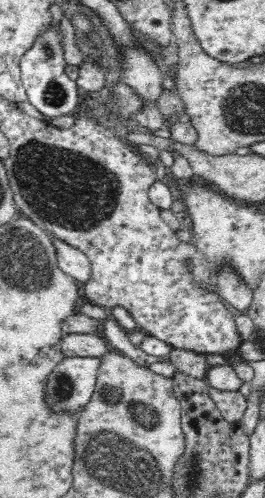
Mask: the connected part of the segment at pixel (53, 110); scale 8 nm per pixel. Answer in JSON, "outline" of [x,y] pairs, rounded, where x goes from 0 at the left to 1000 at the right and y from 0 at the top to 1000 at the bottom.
{"outline":[[[189,48],[162,64],[147,66],[147,72],[136,72],[121,94],[106,96],[75,122],[79,165],[106,193],[102,203],[151,225],[155,239],[170,243],[196,243],[230,231],[257,231],[294,211],[294,191],[306,183],[287,163],[242,145],[253,133],[242,108],[234,68],[219,64],[204,48]]]}

